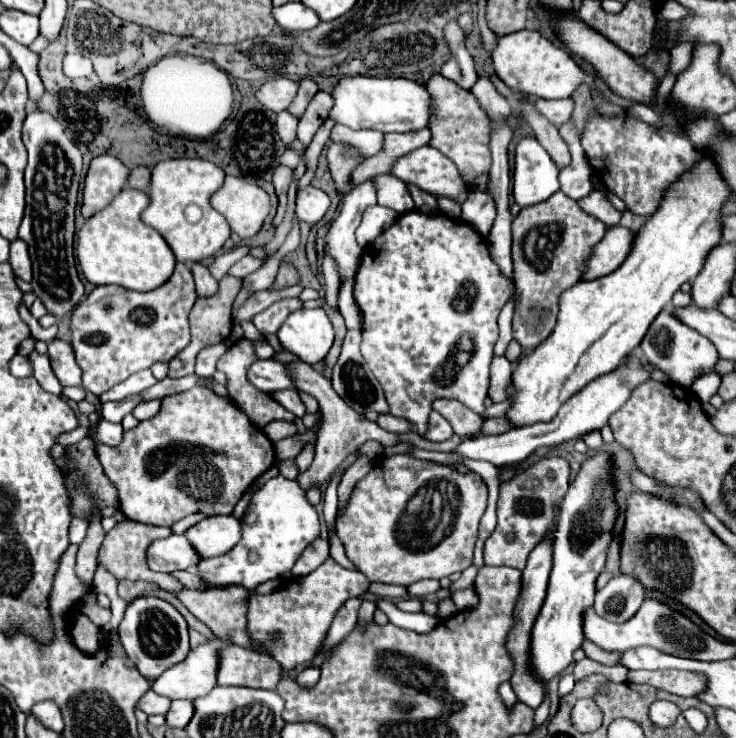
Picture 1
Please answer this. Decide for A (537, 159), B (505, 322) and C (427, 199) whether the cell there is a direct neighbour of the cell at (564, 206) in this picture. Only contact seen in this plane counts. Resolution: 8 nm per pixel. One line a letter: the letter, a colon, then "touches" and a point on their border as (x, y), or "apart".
A: touches (541, 201)
B: touches (513, 314)
C: apart

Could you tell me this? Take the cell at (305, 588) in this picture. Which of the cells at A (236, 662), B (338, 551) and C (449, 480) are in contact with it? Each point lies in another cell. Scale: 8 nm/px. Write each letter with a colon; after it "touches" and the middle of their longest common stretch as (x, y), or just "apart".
A: touches (276, 659)
B: touches (341, 565)
C: touches (365, 575)

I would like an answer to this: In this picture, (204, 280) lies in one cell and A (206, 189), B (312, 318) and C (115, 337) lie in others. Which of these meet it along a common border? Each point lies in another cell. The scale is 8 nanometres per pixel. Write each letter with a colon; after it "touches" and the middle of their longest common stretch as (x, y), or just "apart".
A: touches (198, 261)
B: apart
C: touches (193, 279)

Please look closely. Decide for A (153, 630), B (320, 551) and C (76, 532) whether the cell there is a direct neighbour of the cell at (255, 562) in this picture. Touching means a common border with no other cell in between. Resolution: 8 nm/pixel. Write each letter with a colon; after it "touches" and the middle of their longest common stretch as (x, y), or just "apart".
A: apart
B: touches (303, 552)
C: apart

